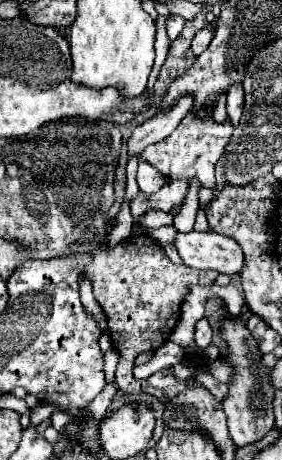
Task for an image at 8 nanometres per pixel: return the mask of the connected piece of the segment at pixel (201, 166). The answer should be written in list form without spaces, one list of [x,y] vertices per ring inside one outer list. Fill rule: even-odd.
[[[186,114],[182,118],[182,122],[178,124],[178,128],[168,138],[164,138],[162,142],[156,142],[156,144],[148,146],[148,150],[144,150],[142,160],[156,166],[170,180],[198,178],[204,188],[214,188],[216,186],[214,166],[216,166],[218,158],[222,156],[224,148],[228,146],[230,136],[232,136],[232,126],[228,120],[224,124],[216,124],[214,118],[206,118],[204,122],[200,122],[194,114]]]

